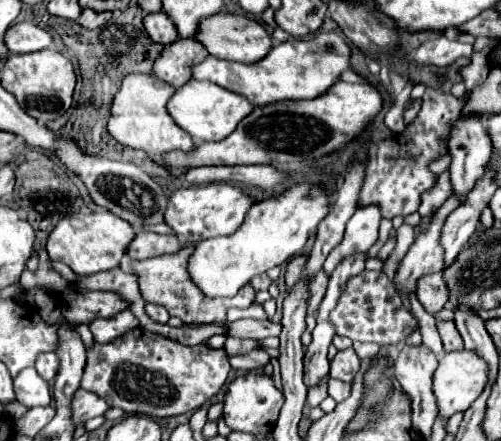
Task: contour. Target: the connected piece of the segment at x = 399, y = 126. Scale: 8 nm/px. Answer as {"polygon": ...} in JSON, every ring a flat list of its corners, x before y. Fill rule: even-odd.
{"polygon":[[407,82,407,84,405,84,405,90,403,90,401,94,397,94,393,108,391,108,391,110,387,112,387,116,385,116,385,124,387,124,387,128,389,128,391,132,403,132,403,128,405,128,403,112,405,112,405,106,407,106,409,98,411,98,411,86,413,86,413,82]]}

